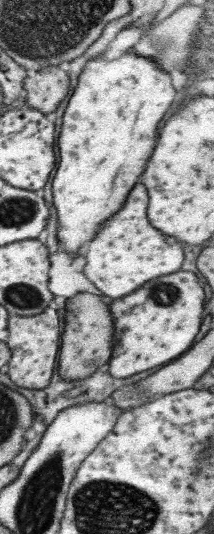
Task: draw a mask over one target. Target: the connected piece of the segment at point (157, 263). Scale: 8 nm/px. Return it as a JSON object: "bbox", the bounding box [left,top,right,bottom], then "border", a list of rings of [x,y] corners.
{"bbox":[84,184,182,298],"border":[[[134,184],[128,192],[122,208],[112,214],[100,228],[100,232],[88,242],[84,254],[84,276],[106,296],[120,298],[142,286],[144,282],[172,274],[182,264],[182,246],[178,240],[156,232],[146,220],[146,190],[142,184]]]}

